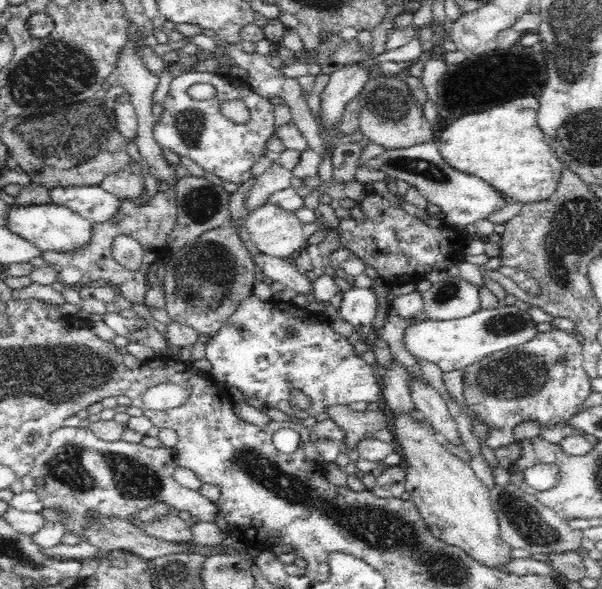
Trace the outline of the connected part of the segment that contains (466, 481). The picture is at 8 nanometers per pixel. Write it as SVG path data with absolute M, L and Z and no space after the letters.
M395 415L393 431L403 453L406 470L405 489L417 504L429 530L437 539L461 548L485 567L501 570L513 561L511 546L501 540L499 520L492 508L490 495L469 464L451 454L435 439L435 428L415 423L413 416Z

